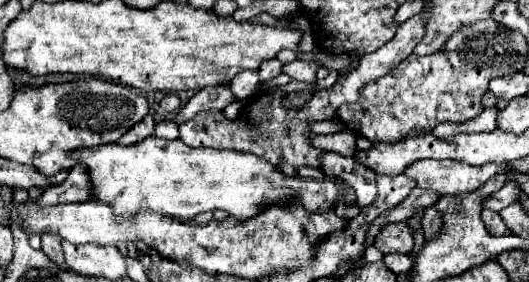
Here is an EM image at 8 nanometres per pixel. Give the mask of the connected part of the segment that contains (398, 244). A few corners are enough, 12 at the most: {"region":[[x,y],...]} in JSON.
{"region":[[408,222],[388,224],[374,240],[382,254],[408,254],[414,246]]}

